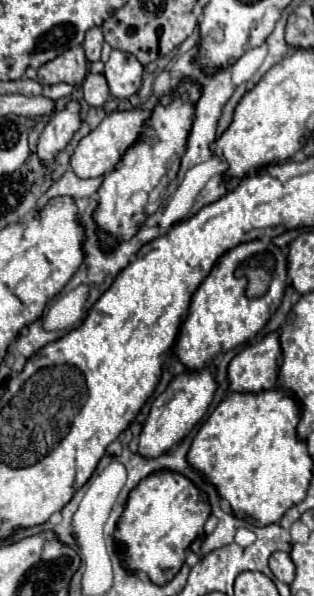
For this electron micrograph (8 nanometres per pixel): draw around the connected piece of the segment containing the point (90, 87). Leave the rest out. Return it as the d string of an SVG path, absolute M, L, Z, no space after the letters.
M87 74L83 82L83 92L85 92L87 104L93 108L103 106L105 100L109 98L109 86L101 74Z

